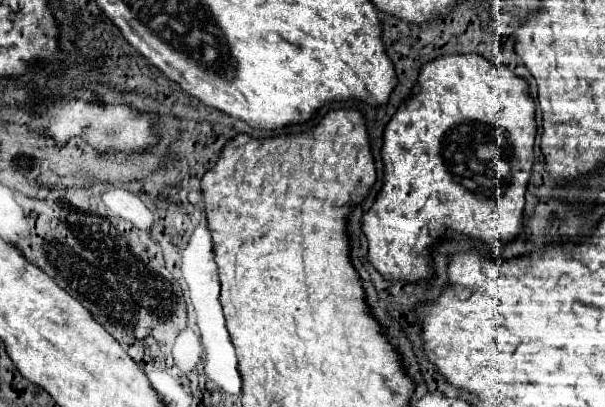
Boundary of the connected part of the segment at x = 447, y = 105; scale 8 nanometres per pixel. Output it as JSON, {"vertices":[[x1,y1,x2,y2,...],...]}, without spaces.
{"vertices":[[445,55,445,57,439,57,431,63,425,63,421,73,419,73,419,85,421,85,421,91,417,95,409,97,397,109,397,113,391,117,391,121,385,127,383,147,381,147,381,155,383,155,383,163,385,163,385,183,383,183,383,189,379,191,373,207,363,215,363,233,369,241,369,263,385,279,389,279,389,281,407,281,407,283,423,283,423,281,433,277,433,261,431,261,433,243,437,239,443,239,447,235,447,231,465,235,469,239,485,241,493,249,501,249,505,243,511,243,521,233,525,191,527,191,527,185,529,185,531,167,535,163,533,143,535,143,535,135,537,135,535,101,529,95,529,85,525,83,525,79,517,77,515,73,511,73,505,67,491,65,487,59,483,59,479,55]]}

